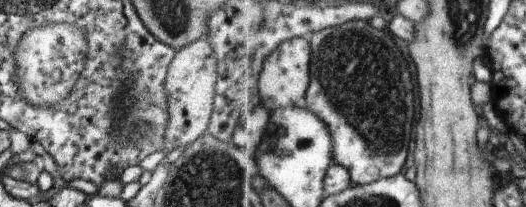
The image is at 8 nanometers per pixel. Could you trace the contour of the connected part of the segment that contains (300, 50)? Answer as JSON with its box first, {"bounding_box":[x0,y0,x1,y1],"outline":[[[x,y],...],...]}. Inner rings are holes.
{"bounding_box":[259,37,313,112],"outline":[[[296,37],[288,39],[278,46],[266,58],[261,77],[259,91],[261,93],[261,105],[274,112],[276,109],[288,107],[288,105],[306,105],[306,94],[309,92],[312,81],[313,46],[309,37]]]}

